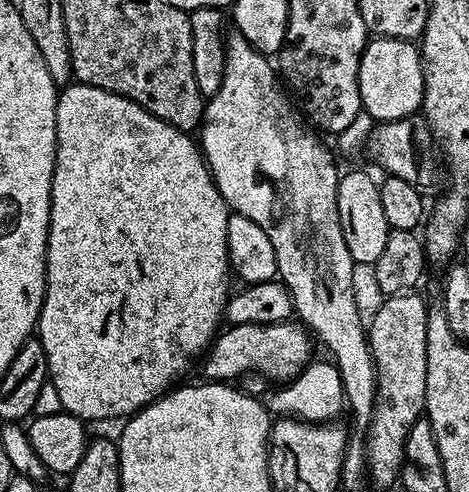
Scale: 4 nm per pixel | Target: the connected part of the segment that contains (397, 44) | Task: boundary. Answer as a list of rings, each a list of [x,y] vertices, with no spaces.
[[[373,37],[366,44],[359,63],[359,95],[362,110],[370,118],[373,116],[374,122],[398,121],[414,116],[421,109],[424,90],[421,55],[414,42]]]

